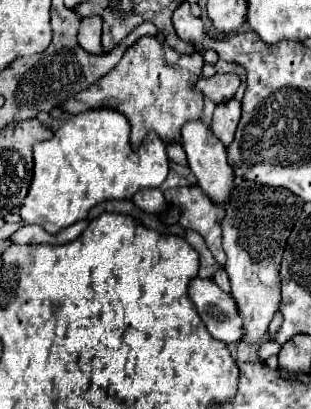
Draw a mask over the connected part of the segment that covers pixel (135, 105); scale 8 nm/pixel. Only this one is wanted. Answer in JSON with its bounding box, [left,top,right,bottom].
[65,37,203,149]

